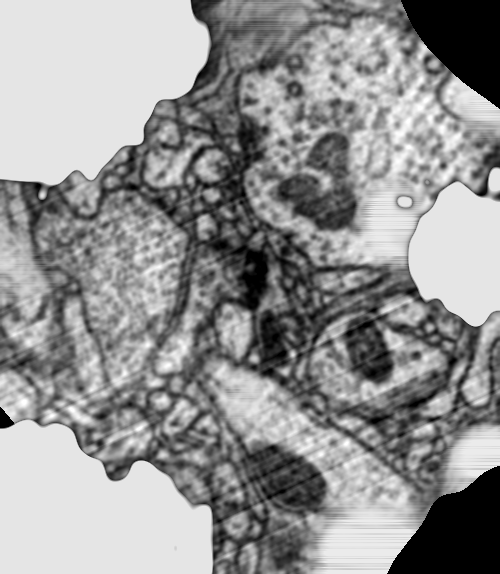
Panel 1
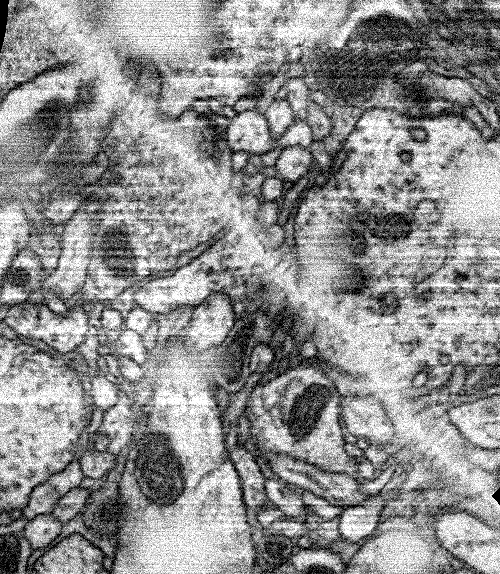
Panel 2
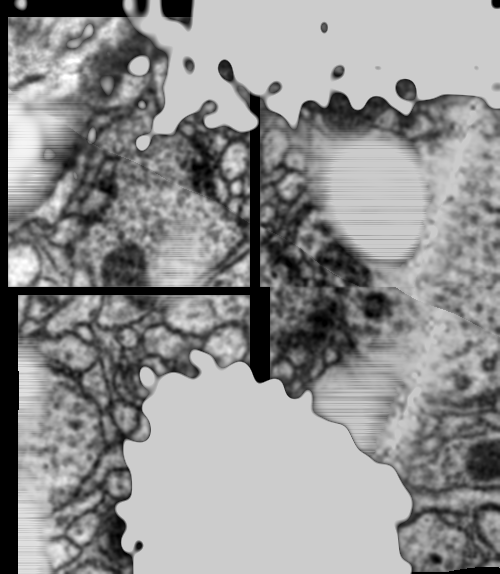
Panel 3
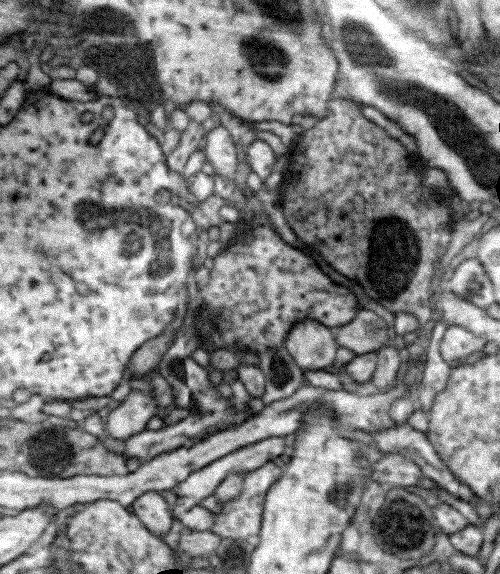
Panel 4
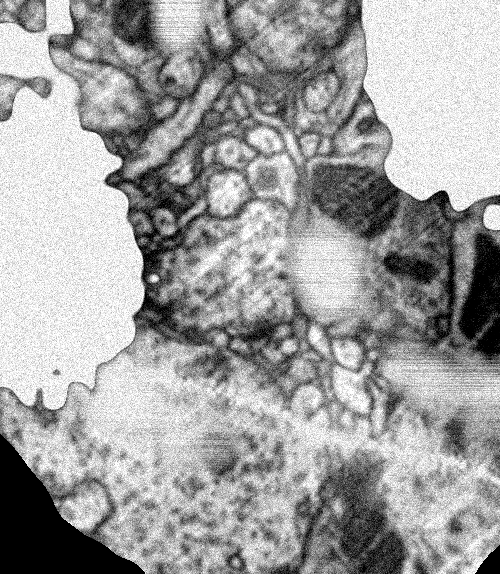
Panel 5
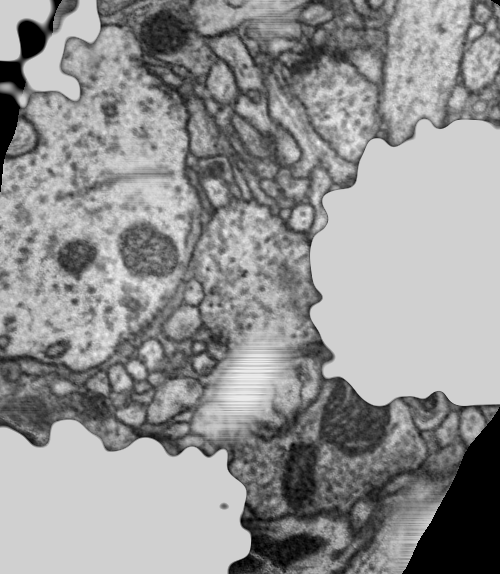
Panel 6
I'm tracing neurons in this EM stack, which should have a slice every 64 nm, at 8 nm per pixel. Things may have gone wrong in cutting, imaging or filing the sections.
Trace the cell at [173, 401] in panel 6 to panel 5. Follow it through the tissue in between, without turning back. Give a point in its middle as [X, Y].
[347, 380]

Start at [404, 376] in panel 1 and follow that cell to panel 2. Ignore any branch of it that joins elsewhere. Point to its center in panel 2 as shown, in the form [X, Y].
[297, 415]

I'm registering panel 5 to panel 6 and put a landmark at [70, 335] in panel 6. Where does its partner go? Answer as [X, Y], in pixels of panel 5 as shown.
[293, 477]

